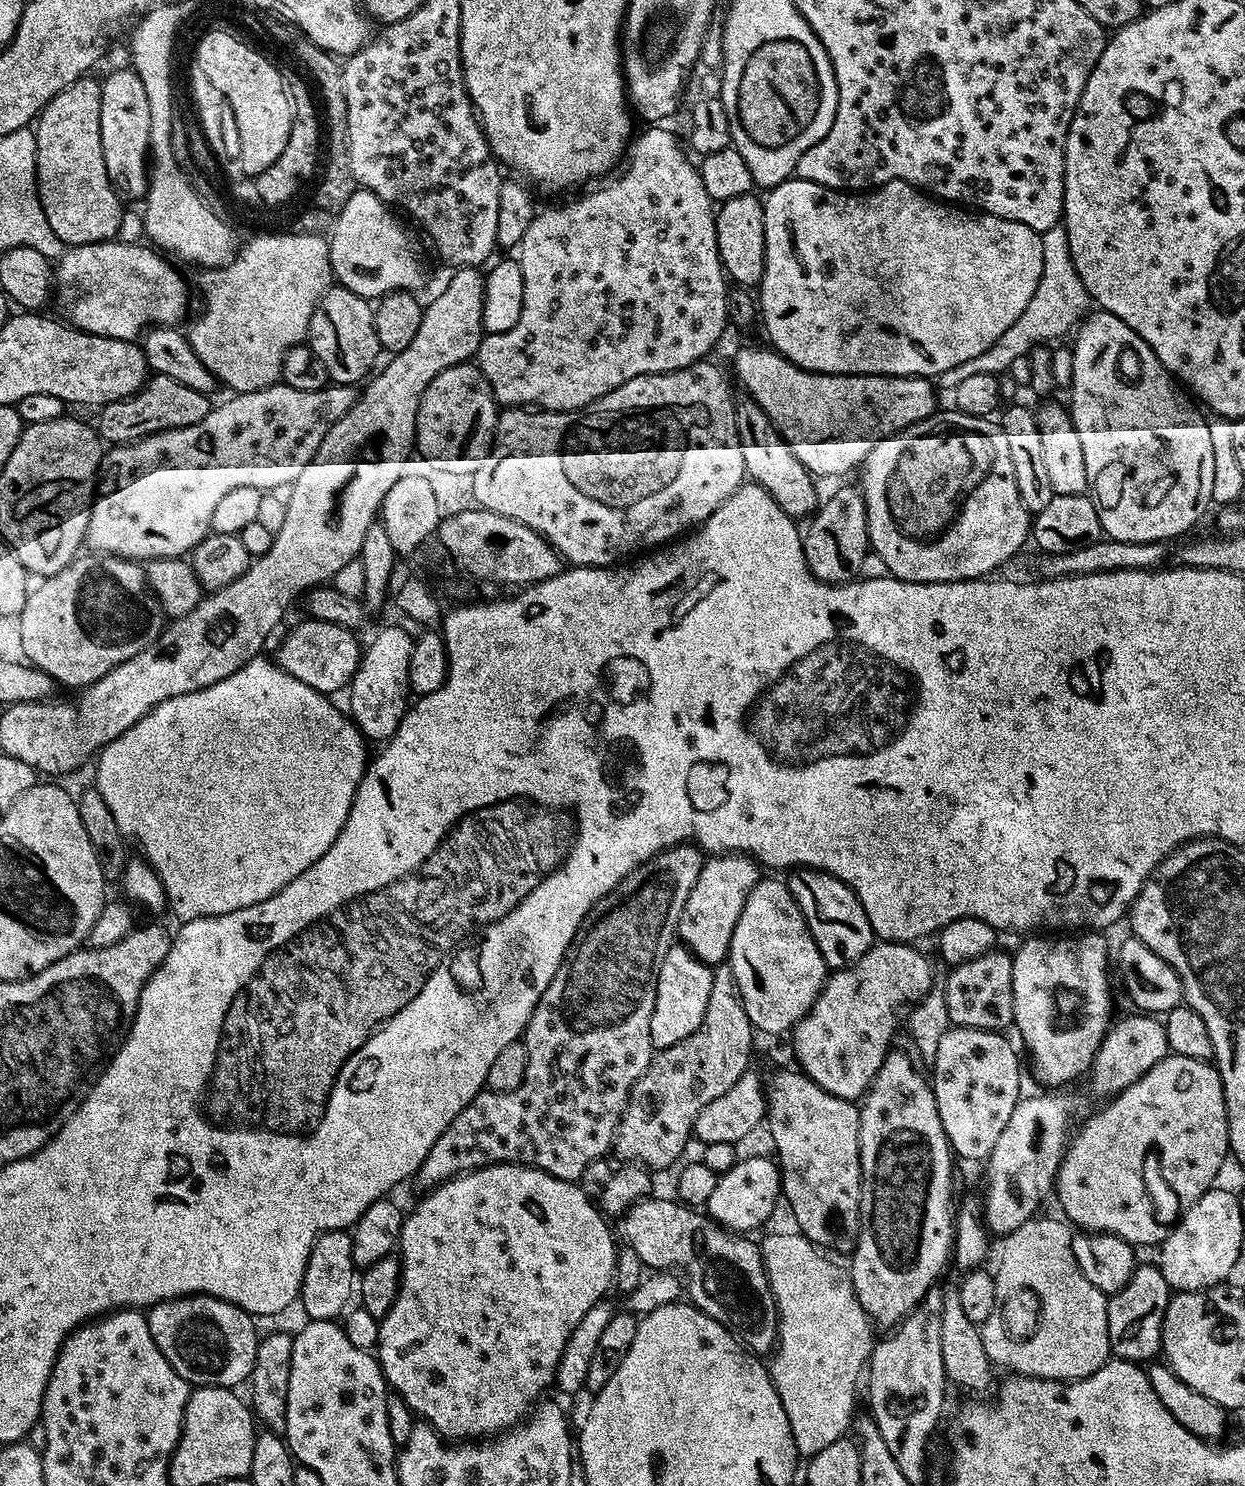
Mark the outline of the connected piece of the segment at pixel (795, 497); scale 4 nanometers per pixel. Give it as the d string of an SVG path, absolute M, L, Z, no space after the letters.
M740 394L735 397L734 426L738 426L738 442L742 442L742 462L747 479L753 484L761 484L788 516L811 517L822 500L816 493L817 481L808 468L798 462L784 437L770 422L766 410L762 410L752 396Z

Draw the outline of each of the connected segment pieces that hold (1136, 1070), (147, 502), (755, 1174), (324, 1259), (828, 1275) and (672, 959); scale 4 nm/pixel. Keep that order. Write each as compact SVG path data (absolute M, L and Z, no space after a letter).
M1152 1014L1132 1015L1136 1016L1124 1016L1121 1020L1119 1017L1109 1027L1092 1060L1092 1066L1086 1073L1089 1094L1094 1099L1100 1100L1096 1102L1111 1100L1113 1096L1138 1082L1138 1078L1142 1078L1158 1062L1162 1062L1170 1055L1163 1019Z
M277 382L271 388L263 388L257 392L229 395L230 398L225 404L217 403L208 411L206 418L202 418L202 422L198 422L194 426L172 428L168 432L156 432L153 436L135 440L133 444L117 444L109 447L103 453L100 462L99 475L102 479L99 481L98 491L95 493L90 510L90 522L88 523L88 535L86 537L87 547L96 554L120 556L123 560L137 562L174 558L175 556L187 557L192 549L197 548L212 532L214 510L218 506L218 501L226 494L230 494L230 490L238 490L238 486L254 486L261 490L269 490L268 488L287 489L292 485L298 478L298 474L302 474L302 470L306 470L306 466L314 458L318 446L322 446L322 438L326 438L329 430L356 405L357 395L357 389L350 384L325 386L311 392L310 390L294 390L288 384Z
M771 1155L768 1156L737 1159L730 1170L717 1175L714 1194L710 1194L706 1212L721 1228L737 1234L752 1234L755 1228L762 1227L771 1218L776 1203L781 1203L780 1165Z
M337 1230L335 1232L322 1232L316 1237L316 1241L312 1243L312 1249L310 1250L310 1258L306 1262L306 1270L304 1271L304 1277L302 1278L302 1286L300 1287L300 1294L298 1297L299 1307L304 1307L305 1317L308 1320L336 1320L337 1317L341 1315L349 1307L350 1301L348 1299L353 1299L354 1296L354 1281L358 1276L358 1266L352 1260L352 1238L347 1231Z
M799 1231L772 1232L759 1241L764 1255L764 1269L776 1303L778 1339L770 1360L772 1381L778 1390L782 1410L790 1418L790 1430L801 1457L811 1458L818 1450L826 1450L830 1442L845 1439L854 1420L856 1383L861 1383L862 1369L867 1365L874 1343L874 1325L862 1310L854 1294L852 1277L844 1272L816 1245L811 1244Z
M673 946L663 953L656 970L654 1014L650 1014L650 1038L653 1049L669 1048L682 1038L690 1038L704 1021L706 1002L710 1002L713 969L704 964L691 950Z

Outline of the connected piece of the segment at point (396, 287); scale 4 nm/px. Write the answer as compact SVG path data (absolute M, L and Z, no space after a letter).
M357 190L350 202L346 202L346 206L335 213L336 225L328 240L328 257L332 263L333 277L338 281L339 287L348 288L365 298L379 298L387 296L389 292L415 293L416 288L423 286L424 264L416 257L416 248L412 245L407 230L392 215L393 209L367 190Z

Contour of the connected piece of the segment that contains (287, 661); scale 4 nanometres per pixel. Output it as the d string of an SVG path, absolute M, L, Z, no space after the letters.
M304 618L304 621L285 638L274 655L274 663L286 674L306 682L314 690L325 694L343 693L352 683L360 665L362 644L356 641L357 633L350 628L334 626L334 622L322 622Z

